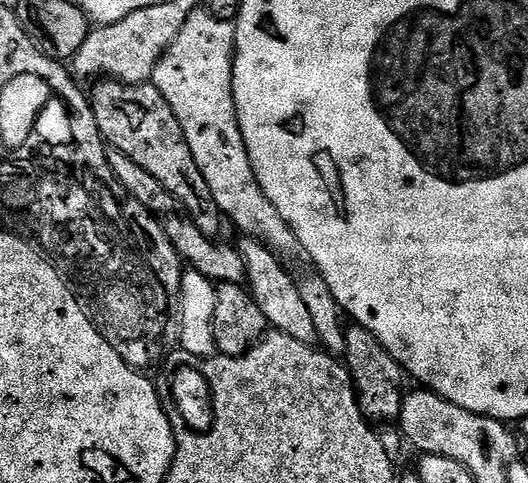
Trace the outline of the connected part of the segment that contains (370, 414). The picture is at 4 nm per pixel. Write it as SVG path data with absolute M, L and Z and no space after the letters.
M359 325L349 326L345 330L344 355L352 388L356 390L356 400L364 418L373 425L395 424L400 418L402 401L406 394L406 386L404 387L406 375L400 362L387 351L382 341L378 341L378 337L374 337L374 333L370 333L370 329Z

